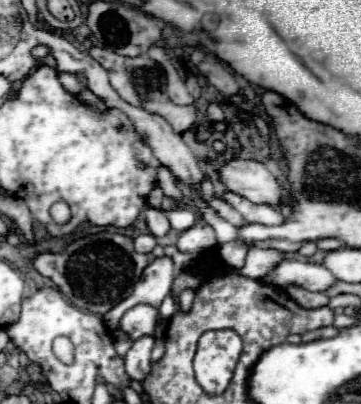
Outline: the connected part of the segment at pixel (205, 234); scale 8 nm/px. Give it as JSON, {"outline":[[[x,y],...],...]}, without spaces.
{"outline":[[[202,219],[194,227],[186,229],[178,243],[180,251],[190,251],[190,253],[202,253],[204,249],[210,247],[214,247],[214,229]]]}

